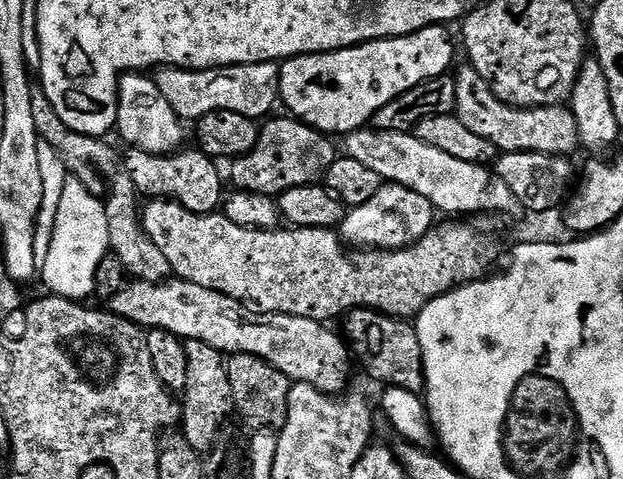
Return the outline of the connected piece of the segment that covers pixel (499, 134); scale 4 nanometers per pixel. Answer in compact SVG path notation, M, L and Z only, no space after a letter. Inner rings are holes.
M464 65L460 71L454 72L455 84L457 85L457 101L455 102L455 114L458 115L461 125L465 129L470 129L473 133L478 133L480 137L485 137L485 141L493 141L493 145L498 147L500 152L506 153L545 153L546 155L574 156L575 150L580 150L579 130L577 121L573 113L563 105L558 107L514 107L512 103L501 101L493 93L493 89L477 73L477 69L470 65Z

